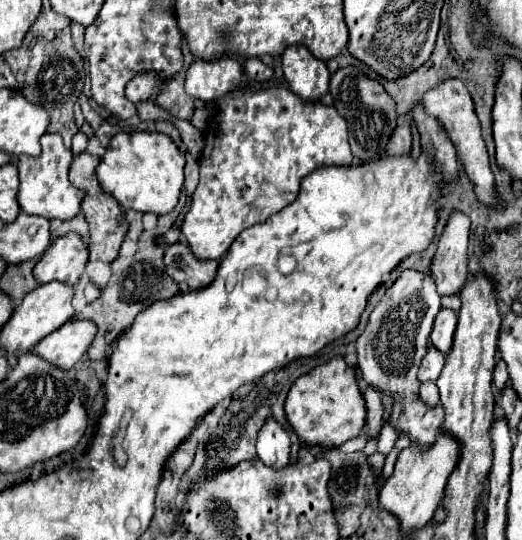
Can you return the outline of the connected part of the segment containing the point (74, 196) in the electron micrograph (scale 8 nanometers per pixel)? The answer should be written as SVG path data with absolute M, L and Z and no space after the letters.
M45 133L41 137L41 155L37 159L19 159L17 169L19 169L19 193L17 193L17 203L23 213L27 215L41 215L47 219L73 219L79 213L79 203L83 191L73 187L67 179L69 173L69 163L73 159L71 149L63 145L63 139L57 133Z

